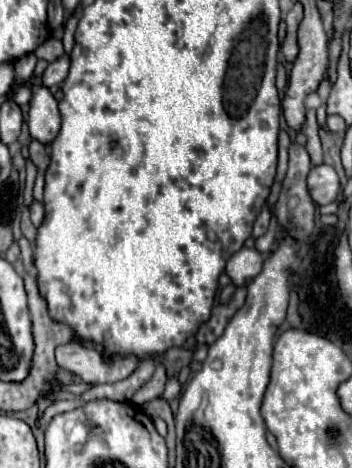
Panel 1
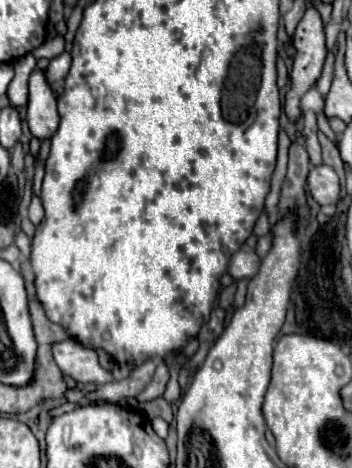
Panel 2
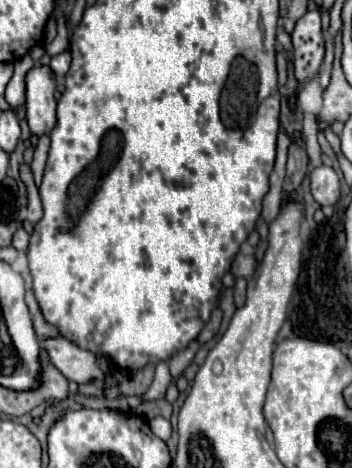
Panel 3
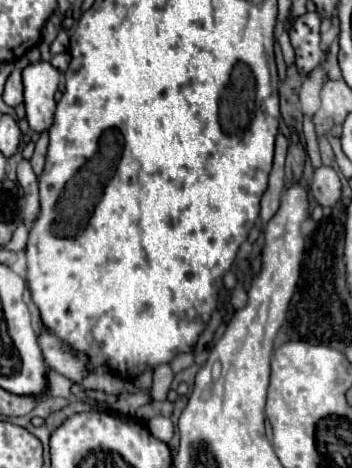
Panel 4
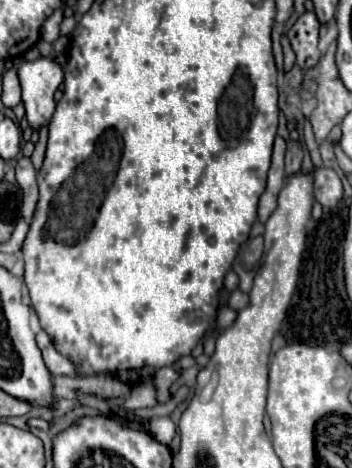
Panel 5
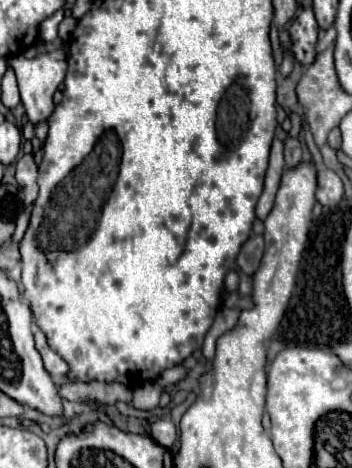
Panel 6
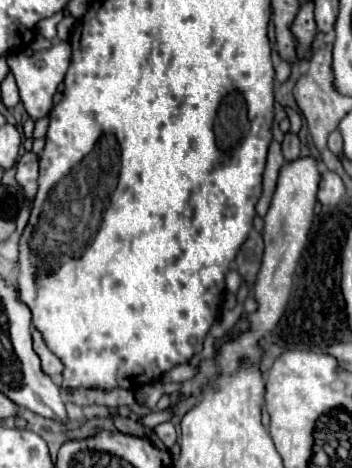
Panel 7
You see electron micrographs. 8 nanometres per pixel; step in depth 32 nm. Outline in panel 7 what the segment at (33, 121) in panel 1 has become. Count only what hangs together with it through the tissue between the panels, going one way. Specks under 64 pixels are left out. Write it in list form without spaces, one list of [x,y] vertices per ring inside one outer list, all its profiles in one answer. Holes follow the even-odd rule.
[[[60,40],[58,44],[54,44],[48,50],[34,52],[32,56],[24,56],[24,54],[8,56],[8,66],[16,78],[16,84],[20,90],[20,100],[32,120],[38,120],[52,110],[52,96],[54,96],[58,84],[64,80],[64,74],[70,66],[70,56],[72,56],[70,42],[64,42],[64,40]]]

